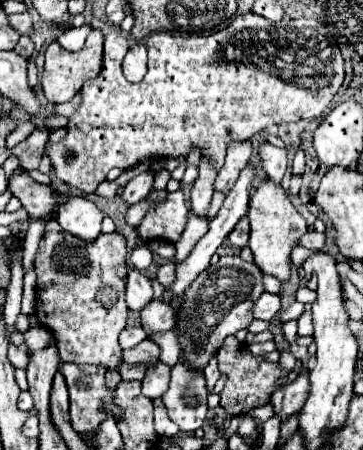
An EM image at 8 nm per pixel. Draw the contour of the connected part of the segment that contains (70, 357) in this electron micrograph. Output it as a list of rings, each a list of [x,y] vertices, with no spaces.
[[[62,231],[62,241],[54,243],[54,245],[44,245],[44,241],[40,241],[40,249],[36,253],[36,275],[38,275],[38,283],[36,283],[36,317],[40,319],[40,323],[44,327],[48,327],[50,331],[54,331],[54,335],[58,337],[58,349],[60,349],[60,359],[68,361],[68,363],[86,363],[86,365],[106,365],[108,369],[118,369],[122,379],[126,381],[142,381],[146,367],[144,365],[122,365],[122,349],[118,345],[118,335],[120,331],[126,327],[126,319],[128,319],[128,307],[126,307],[126,299],[124,299],[124,289],[126,289],[126,241],[122,235],[118,233],[110,233],[110,235],[100,235],[94,245],[82,245],[82,241],[78,241],[76,237],[70,237]]]

